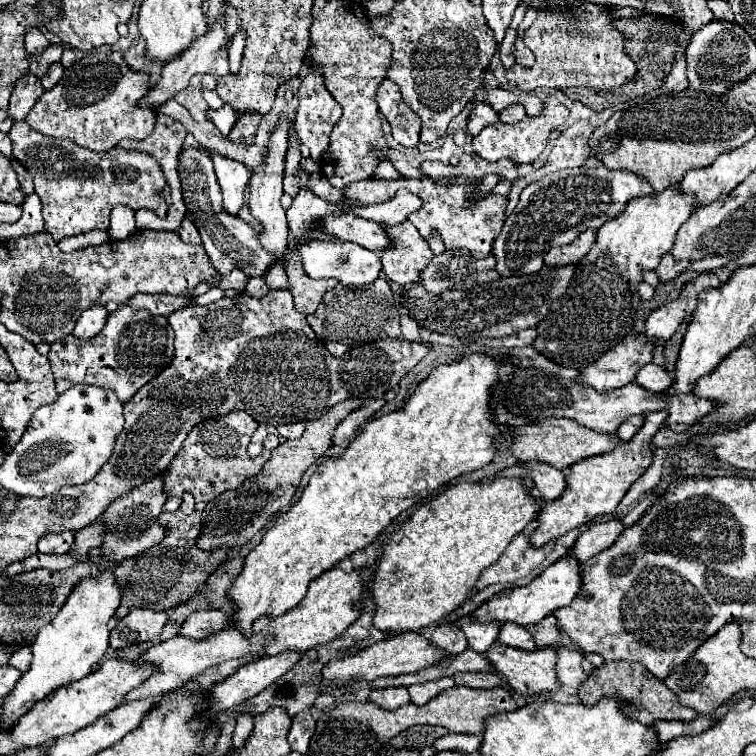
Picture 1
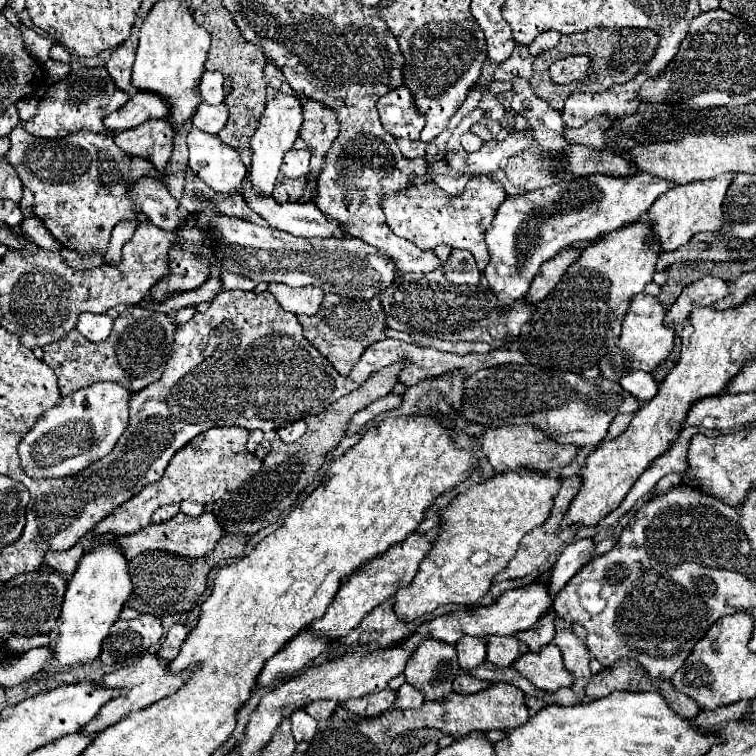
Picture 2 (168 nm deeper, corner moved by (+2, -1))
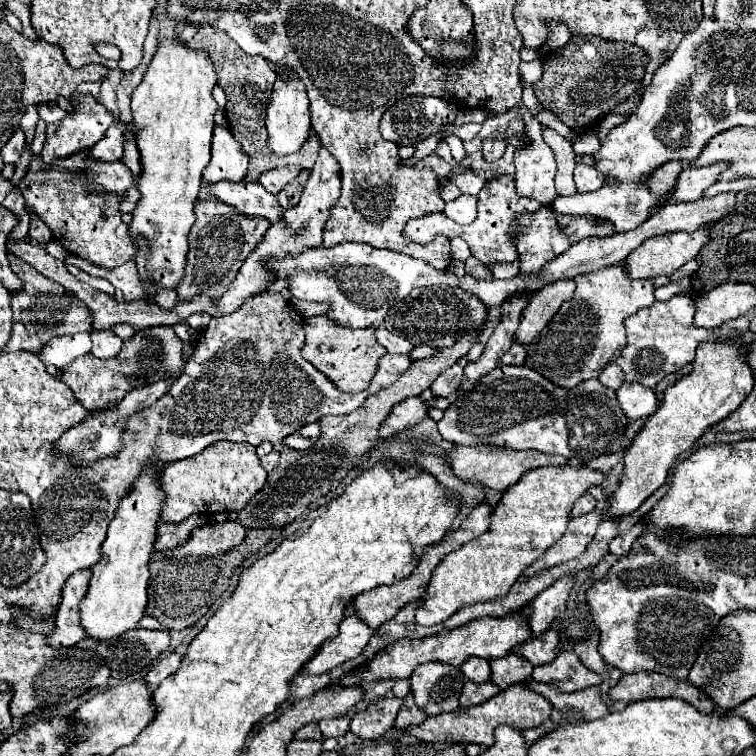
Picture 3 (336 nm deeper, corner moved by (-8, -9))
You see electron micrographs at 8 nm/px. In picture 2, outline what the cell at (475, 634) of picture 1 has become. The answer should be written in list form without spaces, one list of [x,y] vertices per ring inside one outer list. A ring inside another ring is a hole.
[[[464,635],[456,643],[456,651],[458,651],[460,667],[472,669],[486,659],[486,639]]]

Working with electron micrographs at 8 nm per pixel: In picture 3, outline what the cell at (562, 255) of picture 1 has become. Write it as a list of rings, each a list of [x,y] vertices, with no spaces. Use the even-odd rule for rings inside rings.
[[[572,279],[550,283],[542,287],[542,291],[534,293],[522,311],[520,327],[514,335],[514,341],[522,345],[530,345],[532,339],[542,331],[542,327],[546,327],[546,323],[550,323],[550,319],[558,313],[558,307],[564,301],[570,301],[572,295],[574,295]]]

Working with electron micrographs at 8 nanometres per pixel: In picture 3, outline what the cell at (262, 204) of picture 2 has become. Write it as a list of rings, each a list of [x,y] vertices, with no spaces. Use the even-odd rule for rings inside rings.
[[[250,181],[210,183],[206,185],[206,191],[212,193],[222,203],[236,207],[244,215],[266,217],[270,219],[270,223],[276,223],[282,219],[282,207],[278,205],[276,197],[268,193],[258,181],[256,183],[250,183]]]

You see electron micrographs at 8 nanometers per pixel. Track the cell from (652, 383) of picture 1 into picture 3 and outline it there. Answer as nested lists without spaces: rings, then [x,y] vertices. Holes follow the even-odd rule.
[[[624,383],[620,387],[620,407],[628,419],[644,419],[656,413],[658,399],[652,389],[640,383]]]

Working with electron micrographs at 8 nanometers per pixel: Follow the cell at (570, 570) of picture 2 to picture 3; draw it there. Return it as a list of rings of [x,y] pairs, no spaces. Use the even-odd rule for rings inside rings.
[[[566,575],[566,577],[558,579],[550,589],[542,591],[532,601],[532,613],[528,615],[528,627],[532,631],[530,639],[534,639],[536,635],[542,635],[554,619],[564,615],[566,599],[570,595],[572,585],[574,585],[574,577]]]

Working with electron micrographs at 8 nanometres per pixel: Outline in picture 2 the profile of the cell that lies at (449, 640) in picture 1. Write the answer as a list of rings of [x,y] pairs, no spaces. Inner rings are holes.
[[[432,637],[422,639],[406,665],[406,681],[424,691],[426,699],[444,699],[452,691],[452,679],[460,673],[456,647]]]

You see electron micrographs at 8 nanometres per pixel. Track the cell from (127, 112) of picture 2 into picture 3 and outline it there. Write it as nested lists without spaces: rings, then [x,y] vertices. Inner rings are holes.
[[[114,121],[114,125],[106,131],[104,139],[100,139],[90,151],[90,159],[94,161],[118,161],[122,159],[122,143],[124,143],[124,129],[130,129],[130,125],[122,121]]]

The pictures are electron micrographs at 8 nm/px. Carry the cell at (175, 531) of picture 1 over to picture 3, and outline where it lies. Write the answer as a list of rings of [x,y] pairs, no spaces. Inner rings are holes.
[[[228,519],[224,523],[206,523],[198,529],[194,529],[194,533],[190,535],[190,541],[166,551],[166,557],[180,557],[180,555],[218,555],[222,551],[230,551],[236,547],[236,519]]]

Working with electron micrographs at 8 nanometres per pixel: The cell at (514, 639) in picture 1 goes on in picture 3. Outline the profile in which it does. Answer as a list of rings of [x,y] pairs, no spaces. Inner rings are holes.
[[[508,653],[506,657],[490,661],[490,667],[492,667],[490,681],[496,683],[500,689],[522,683],[526,677],[532,675],[532,663],[516,653]]]

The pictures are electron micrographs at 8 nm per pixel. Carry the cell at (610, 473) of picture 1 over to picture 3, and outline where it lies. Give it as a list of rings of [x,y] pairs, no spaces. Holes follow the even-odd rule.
[[[740,337],[728,341],[700,343],[690,375],[682,377],[674,387],[666,389],[664,401],[654,415],[650,415],[624,455],[624,475],[618,491],[610,499],[610,515],[628,515],[636,511],[654,489],[666,483],[670,467],[682,451],[688,451],[694,441],[714,423],[734,413],[750,395],[754,377],[740,351]]]

